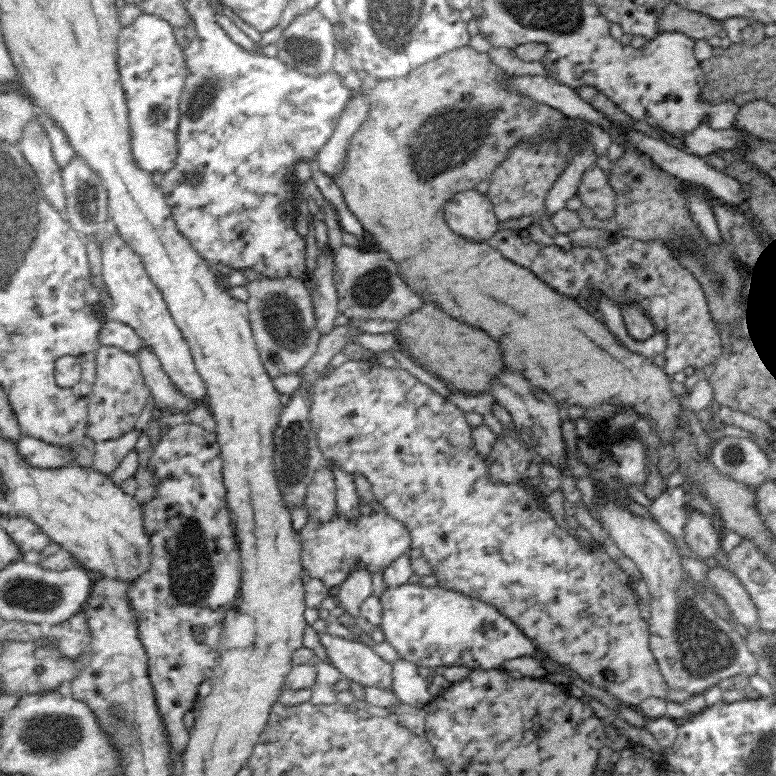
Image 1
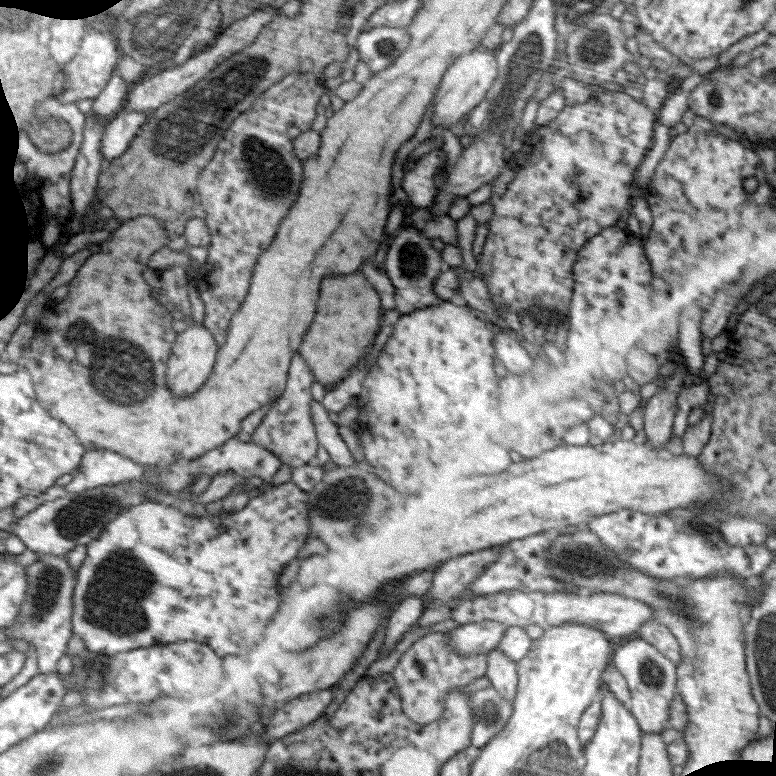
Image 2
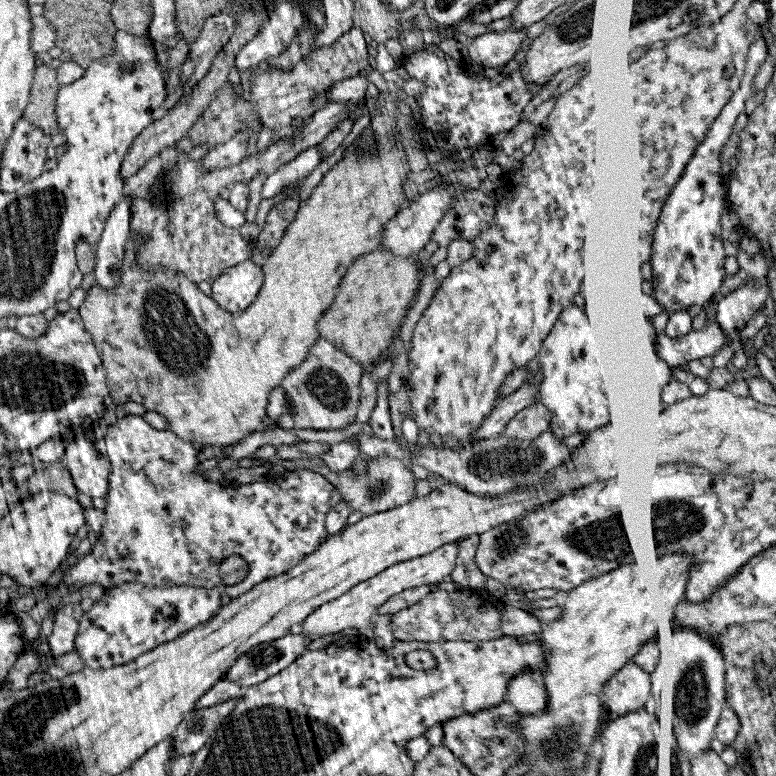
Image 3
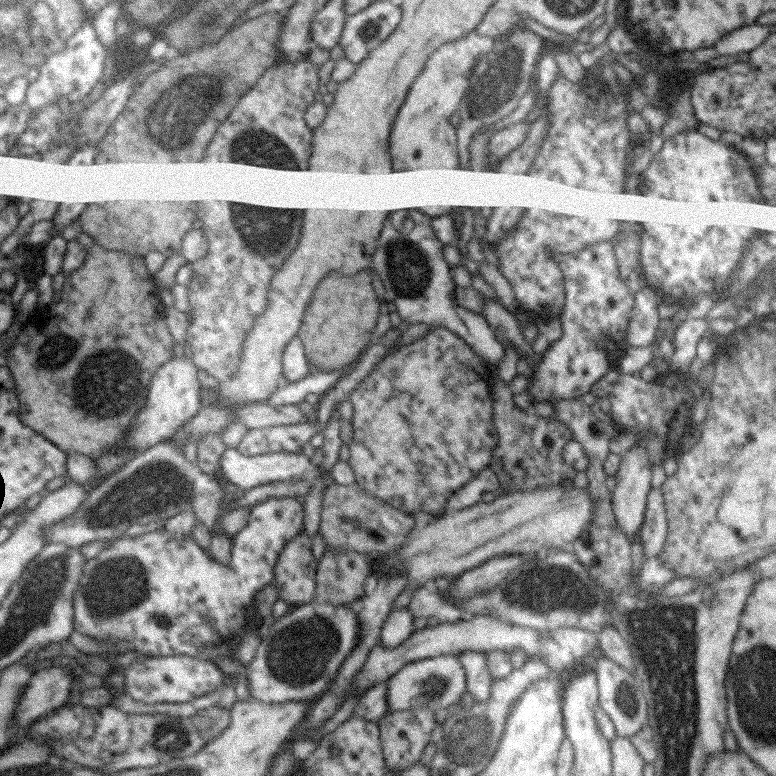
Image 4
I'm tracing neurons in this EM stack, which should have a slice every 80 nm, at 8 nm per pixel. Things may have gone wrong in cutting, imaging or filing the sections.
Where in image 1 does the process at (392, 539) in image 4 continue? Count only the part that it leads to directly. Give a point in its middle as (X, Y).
(283, 327)

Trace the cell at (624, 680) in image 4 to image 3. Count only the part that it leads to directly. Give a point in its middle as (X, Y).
(692, 685)

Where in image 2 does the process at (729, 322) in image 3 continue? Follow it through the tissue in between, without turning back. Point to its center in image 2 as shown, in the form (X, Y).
(658, 424)

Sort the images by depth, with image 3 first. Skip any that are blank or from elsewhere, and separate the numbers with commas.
3, 1, 2, 4

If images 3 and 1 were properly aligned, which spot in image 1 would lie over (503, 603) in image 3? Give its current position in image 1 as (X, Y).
(134, 445)

